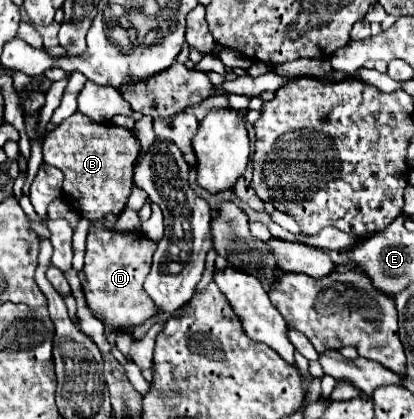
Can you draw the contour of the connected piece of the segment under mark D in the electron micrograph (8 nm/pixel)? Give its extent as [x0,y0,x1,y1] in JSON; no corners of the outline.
[83,229,155,331]

